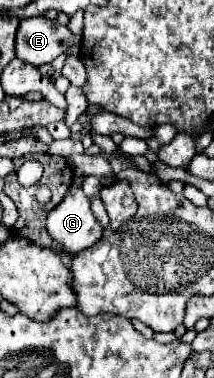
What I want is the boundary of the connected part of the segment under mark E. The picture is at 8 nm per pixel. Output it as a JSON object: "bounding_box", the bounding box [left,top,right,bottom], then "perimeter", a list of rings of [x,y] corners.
{"bounding_box":[16,17,80,65],"perimeter":[[[28,17],[28,19],[20,21],[18,33],[16,33],[16,57],[30,65],[50,63],[58,55],[62,55],[66,51],[66,47],[72,43],[80,43],[80,37],[72,35],[72,31],[68,27],[62,27],[56,21],[50,21],[44,17]]]}

